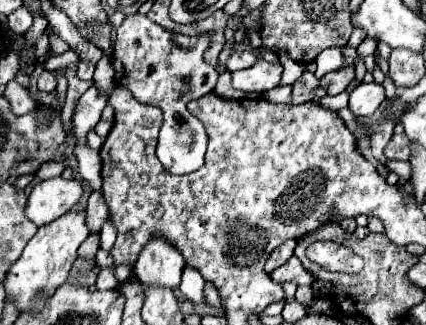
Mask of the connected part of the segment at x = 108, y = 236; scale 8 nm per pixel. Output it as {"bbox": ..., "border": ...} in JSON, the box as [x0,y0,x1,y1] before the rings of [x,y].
{"bbox":[101,221,115,251],"border":[[[107,221],[101,229],[101,249],[109,251],[113,247],[113,243],[115,243],[115,227],[113,227],[113,223]]]}

